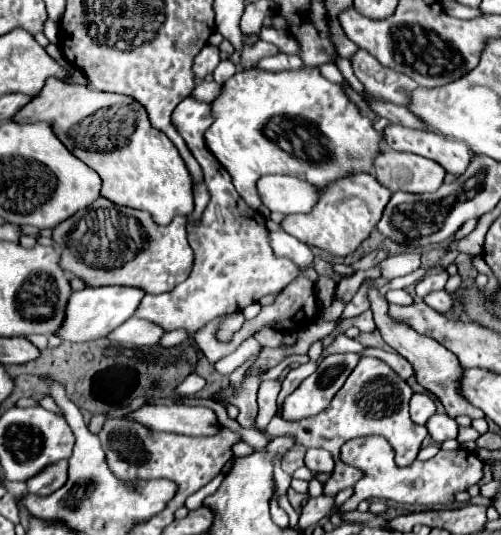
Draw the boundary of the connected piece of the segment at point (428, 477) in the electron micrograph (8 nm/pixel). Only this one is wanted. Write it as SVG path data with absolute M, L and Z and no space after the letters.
M367 435L349 439L341 447L341 459L365 475L355 485L355 495L341 505L341 511L353 511L365 499L391 499L395 503L405 505L451 505L455 503L455 495L467 491L471 485L477 485L483 479L483 463L477 459L473 451L455 449L455 451L439 451L429 461L413 461L409 467L397 467L391 457L391 445L381 435Z

